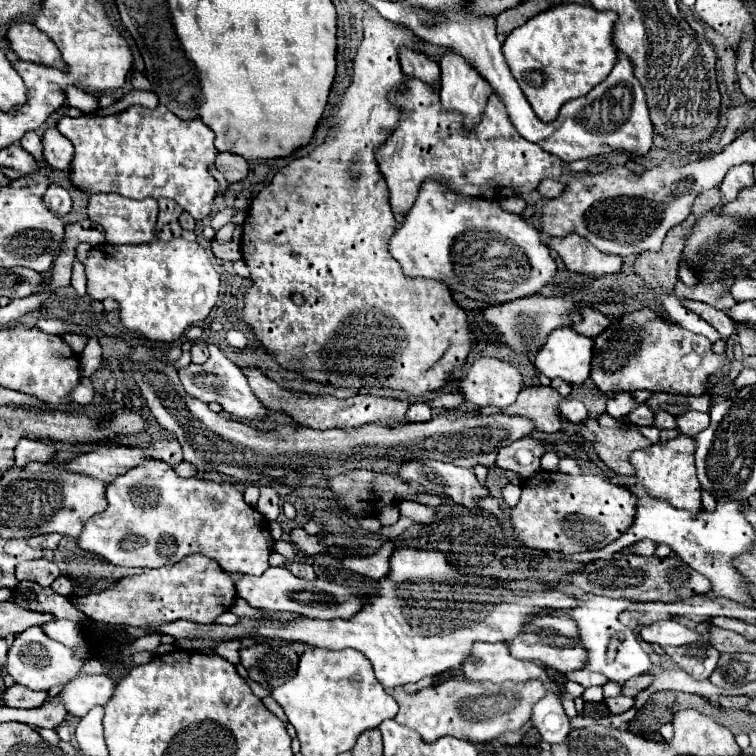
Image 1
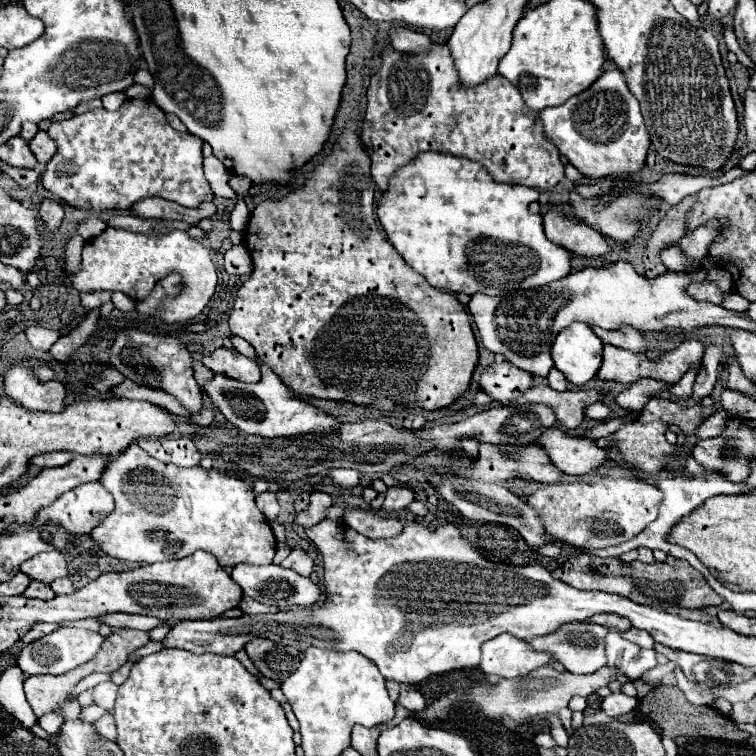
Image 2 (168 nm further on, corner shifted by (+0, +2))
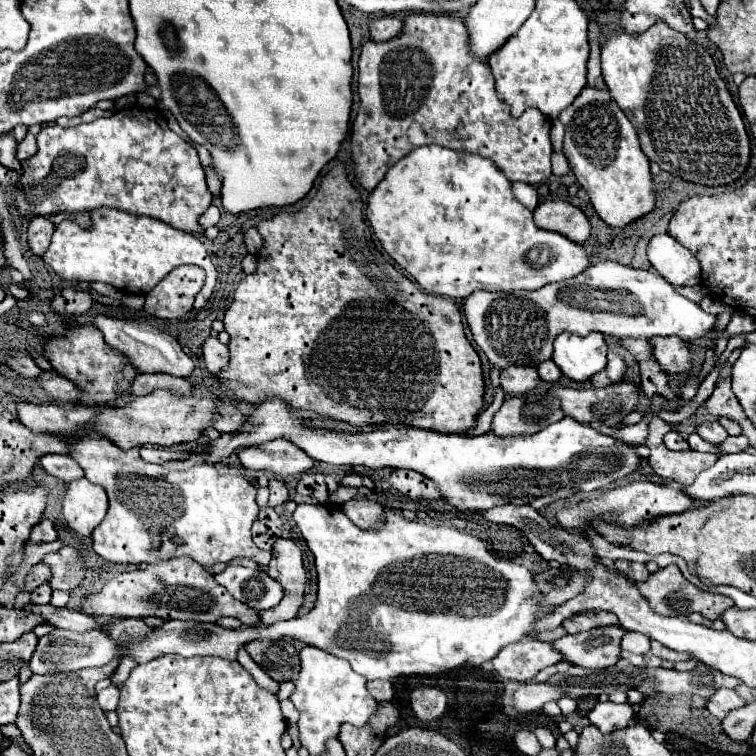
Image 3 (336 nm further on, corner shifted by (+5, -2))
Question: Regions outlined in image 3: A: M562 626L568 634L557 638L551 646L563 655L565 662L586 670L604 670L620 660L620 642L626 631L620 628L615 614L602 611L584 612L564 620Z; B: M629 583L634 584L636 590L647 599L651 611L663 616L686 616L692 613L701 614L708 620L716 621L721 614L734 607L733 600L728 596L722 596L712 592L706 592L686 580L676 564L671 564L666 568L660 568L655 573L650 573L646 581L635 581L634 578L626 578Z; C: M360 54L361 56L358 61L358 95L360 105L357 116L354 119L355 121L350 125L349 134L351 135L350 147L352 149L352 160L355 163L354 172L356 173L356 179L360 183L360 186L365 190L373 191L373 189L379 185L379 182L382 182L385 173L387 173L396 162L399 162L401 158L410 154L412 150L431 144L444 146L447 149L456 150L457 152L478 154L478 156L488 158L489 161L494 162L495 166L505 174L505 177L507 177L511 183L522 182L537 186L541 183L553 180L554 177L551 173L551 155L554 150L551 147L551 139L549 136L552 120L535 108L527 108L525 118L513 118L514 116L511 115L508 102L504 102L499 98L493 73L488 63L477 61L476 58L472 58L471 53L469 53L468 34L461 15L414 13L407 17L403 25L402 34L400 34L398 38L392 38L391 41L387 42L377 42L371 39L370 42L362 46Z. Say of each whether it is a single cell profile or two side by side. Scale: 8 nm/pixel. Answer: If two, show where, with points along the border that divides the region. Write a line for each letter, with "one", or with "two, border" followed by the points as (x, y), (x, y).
A: two, border (619, 626), (606, 625), (592, 627), (576, 633), (568, 633)
B: one
C: one

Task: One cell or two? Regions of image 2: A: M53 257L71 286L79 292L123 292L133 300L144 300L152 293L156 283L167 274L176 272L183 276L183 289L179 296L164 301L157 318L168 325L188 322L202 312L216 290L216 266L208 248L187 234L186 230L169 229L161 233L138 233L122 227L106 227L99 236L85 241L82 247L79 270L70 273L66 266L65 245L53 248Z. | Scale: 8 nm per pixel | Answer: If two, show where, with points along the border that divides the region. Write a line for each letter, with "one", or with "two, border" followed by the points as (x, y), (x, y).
A: one

